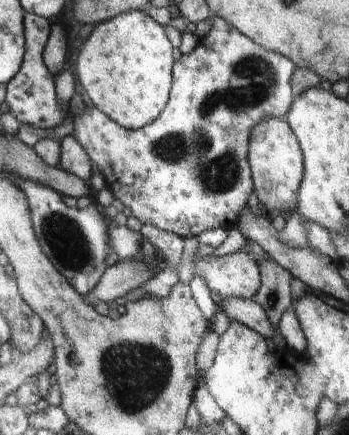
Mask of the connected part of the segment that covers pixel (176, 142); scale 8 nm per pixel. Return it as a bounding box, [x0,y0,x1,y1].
[72,16,297,240]

